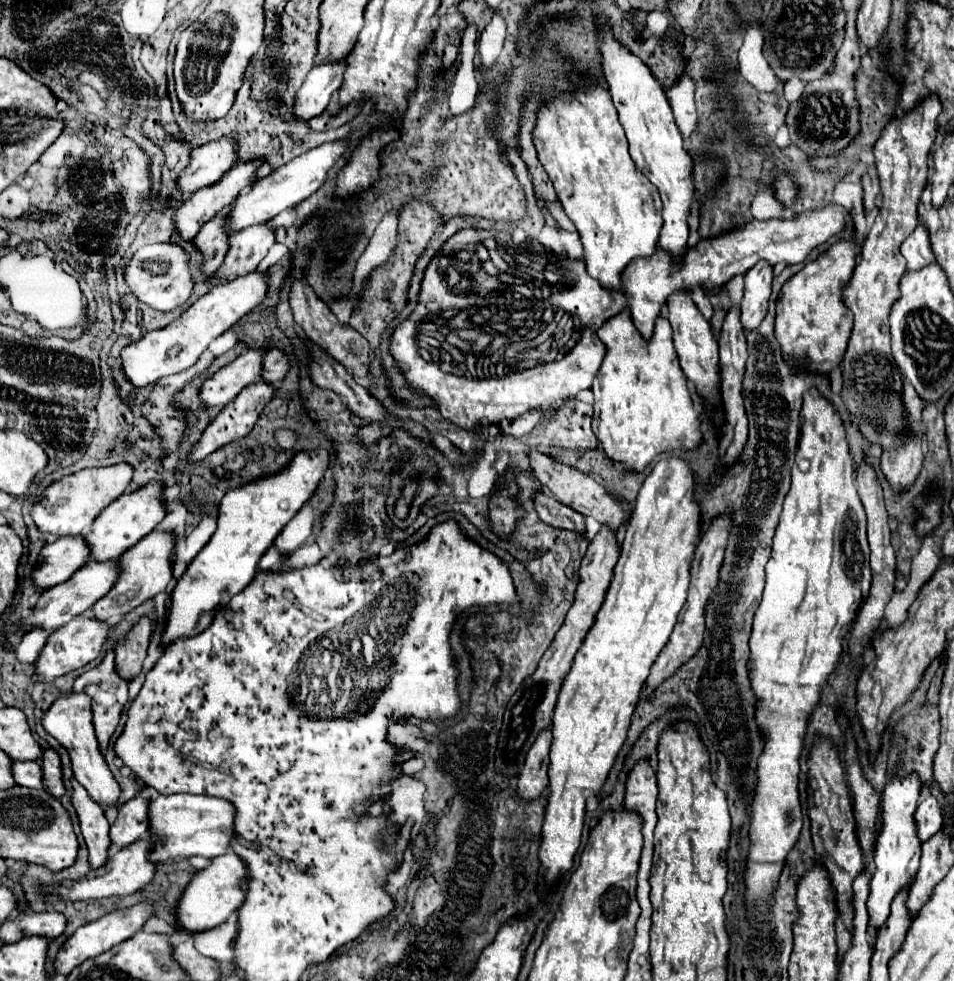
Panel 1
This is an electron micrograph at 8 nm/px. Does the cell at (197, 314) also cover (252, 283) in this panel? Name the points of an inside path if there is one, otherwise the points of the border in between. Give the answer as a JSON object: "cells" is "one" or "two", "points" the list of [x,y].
{"cells":"one","points":[[207,315]]}

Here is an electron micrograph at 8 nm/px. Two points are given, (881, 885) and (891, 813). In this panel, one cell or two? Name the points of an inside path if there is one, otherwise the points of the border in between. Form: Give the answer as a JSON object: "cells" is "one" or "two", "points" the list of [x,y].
{"cells":"one","points":[[895,882],[887,848]]}

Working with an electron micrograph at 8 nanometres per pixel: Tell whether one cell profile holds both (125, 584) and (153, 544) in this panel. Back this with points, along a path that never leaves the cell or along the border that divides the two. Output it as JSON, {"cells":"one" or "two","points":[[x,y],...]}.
{"cells":"one","points":[[135,561]]}

